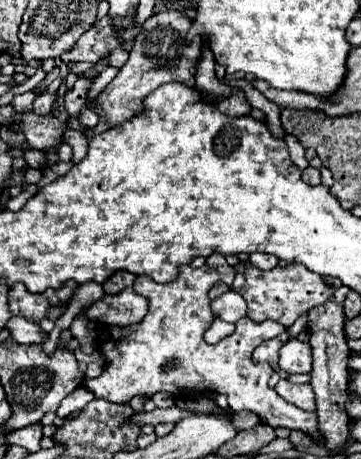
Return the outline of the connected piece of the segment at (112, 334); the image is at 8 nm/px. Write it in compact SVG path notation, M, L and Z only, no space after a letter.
M189 265L181 267L181 275L171 281L171 283L155 283L151 281L151 277L139 275L133 283L133 287L143 287L143 297L149 299L149 313L145 315L145 319L137 325L131 327L101 327L101 335L97 337L97 349L105 353L105 367L103 373L96 378L85 380L83 383L95 397L107 399L111 403L129 403L133 397L143 395L143 397L151 397L157 391L167 391L173 399L191 399L195 395L201 393L223 393L229 401L229 409L231 411L251 411L259 417L259 421L263 425L271 425L273 429L277 427L287 427L291 431L301 431L305 435L309 435L315 441L323 441L321 431L317 427L317 415L315 413L307 413L303 409L297 409L295 405L289 405L285 399L281 399L273 389L269 389L267 381L273 373L273 369L265 363L253 363L251 353L267 339L277 337L279 333L285 331L283 325L279 325L277 321L265 321L265 323L253 323L251 319L241 319L237 321L235 331L221 339L215 345L205 343L203 333L209 329L209 325L213 323L213 311L211 311L211 299L209 299L209 289L219 281L219 273L213 267L199 267L199 269L191 269Z

